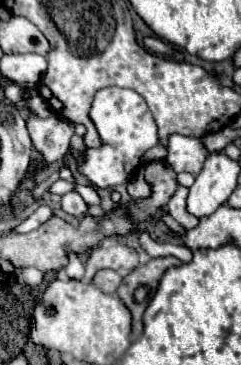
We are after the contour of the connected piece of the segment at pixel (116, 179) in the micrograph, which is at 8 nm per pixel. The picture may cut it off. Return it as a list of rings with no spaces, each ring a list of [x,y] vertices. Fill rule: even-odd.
[[[102,88],[94,96],[90,118],[102,138],[102,146],[84,150],[84,156],[78,162],[78,172],[84,174],[98,190],[114,190],[118,186],[126,186],[142,166],[144,152],[160,144],[158,126],[146,100],[126,88]]]

